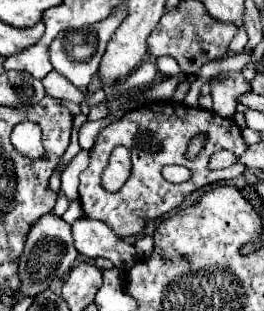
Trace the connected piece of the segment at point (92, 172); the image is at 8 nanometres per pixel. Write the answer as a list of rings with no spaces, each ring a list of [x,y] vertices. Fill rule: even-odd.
[[[170,100],[150,102],[148,106],[140,106],[132,112],[126,112],[120,120],[108,124],[104,130],[100,130],[100,134],[96,136],[96,142],[90,150],[90,164],[80,174],[80,202],[82,202],[84,214],[88,218],[106,222],[122,238],[138,236],[144,232],[148,222],[158,220],[164,214],[168,214],[170,210],[174,210],[176,206],[180,206],[184,202],[184,198],[188,194],[192,194],[194,190],[200,190],[204,186],[220,182],[220,180],[236,178],[246,170],[244,164],[240,164],[240,162],[236,162],[224,170],[210,170],[208,168],[210,156],[218,150],[230,150],[234,156],[240,156],[248,150],[248,144],[242,140],[242,134],[240,134],[240,128],[236,126],[236,122],[222,118],[216,112],[202,110],[202,108],[190,108],[180,102],[170,102]],[[200,134],[206,136],[206,144],[196,154],[196,158],[190,160],[190,158],[186,158],[188,144],[192,138],[196,138]],[[114,146],[126,146],[130,150],[132,176],[116,194],[110,194],[102,188],[100,176],[108,164],[108,158],[110,158],[110,152],[114,150]],[[166,164],[186,166],[192,172],[190,180],[182,182],[182,184],[166,182],[160,172],[162,166],[166,166]]]

